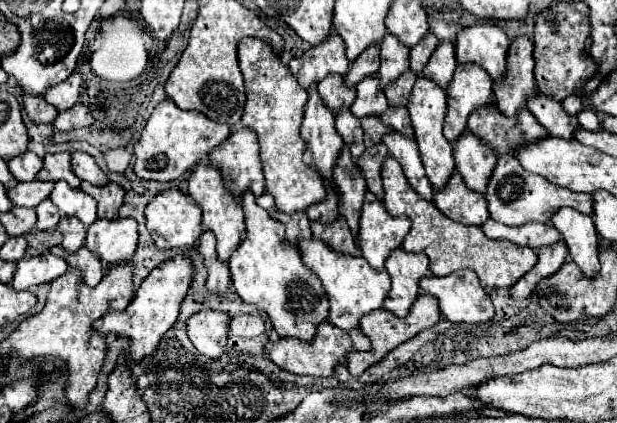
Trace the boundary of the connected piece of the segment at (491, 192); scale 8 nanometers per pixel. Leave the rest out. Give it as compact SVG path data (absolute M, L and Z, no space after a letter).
M501 155L493 175L489 179L489 187L485 191L485 201L489 203L489 215L505 225L521 225L527 221L539 221L549 223L553 213L561 207L573 207L581 213L591 215L593 213L593 199L587 193L573 193L565 187L557 187L555 183L549 183L541 175L533 175L525 171L515 157Z

